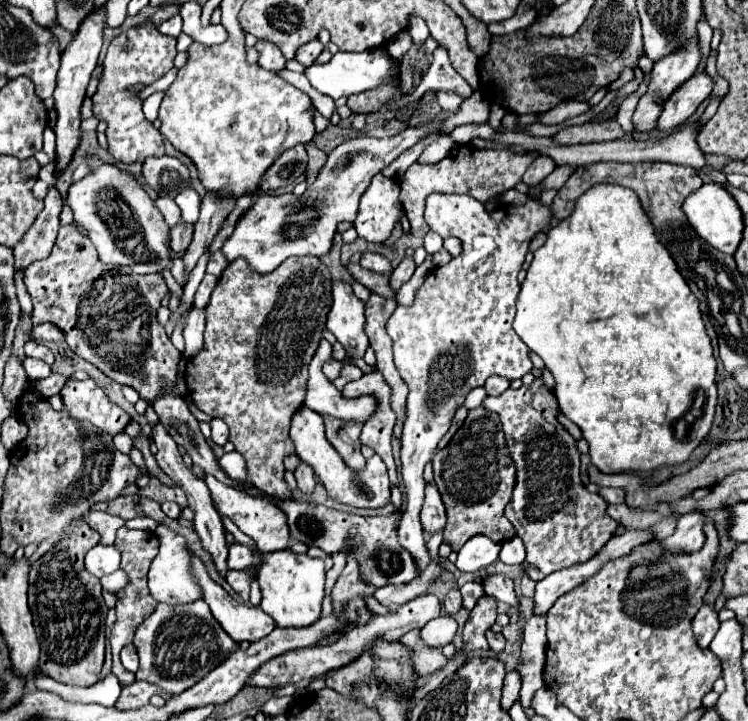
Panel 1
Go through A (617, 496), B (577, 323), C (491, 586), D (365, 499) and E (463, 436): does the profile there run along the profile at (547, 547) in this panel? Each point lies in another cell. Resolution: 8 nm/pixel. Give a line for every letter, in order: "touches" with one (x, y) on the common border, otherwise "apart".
A: touches (604, 498)
B: touches (556, 399)
C: apart
D: apart
E: touches (511, 460)

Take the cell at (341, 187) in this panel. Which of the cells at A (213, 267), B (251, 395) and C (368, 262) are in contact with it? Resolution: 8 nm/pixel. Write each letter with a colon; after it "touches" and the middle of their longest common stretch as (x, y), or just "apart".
A: touches (224, 255)
B: touches (276, 268)
C: apart

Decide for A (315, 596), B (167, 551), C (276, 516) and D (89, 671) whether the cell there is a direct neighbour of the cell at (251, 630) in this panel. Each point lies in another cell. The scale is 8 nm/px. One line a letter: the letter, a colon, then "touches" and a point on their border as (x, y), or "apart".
A: touches (268, 615)
B: touches (192, 576)
C: apart
D: apart

